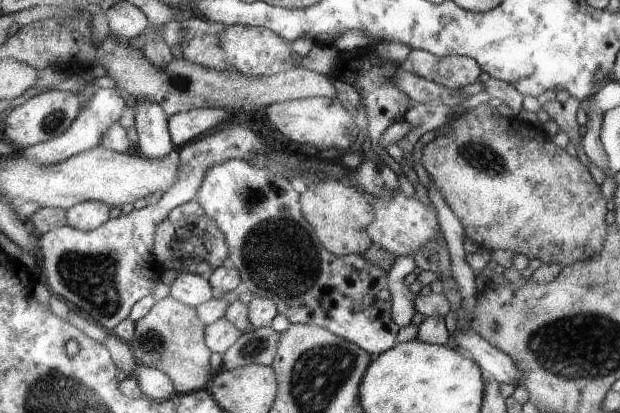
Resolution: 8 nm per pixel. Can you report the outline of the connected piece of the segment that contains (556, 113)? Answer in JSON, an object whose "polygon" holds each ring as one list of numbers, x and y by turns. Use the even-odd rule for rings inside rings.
{"polygon":[[570,95,565,103,555,99,551,102,543,102,543,104,544,110,549,112,552,120,570,136,571,143,577,146,582,145,584,136,581,136,581,126,577,122,577,110,581,107,580,100]]}

